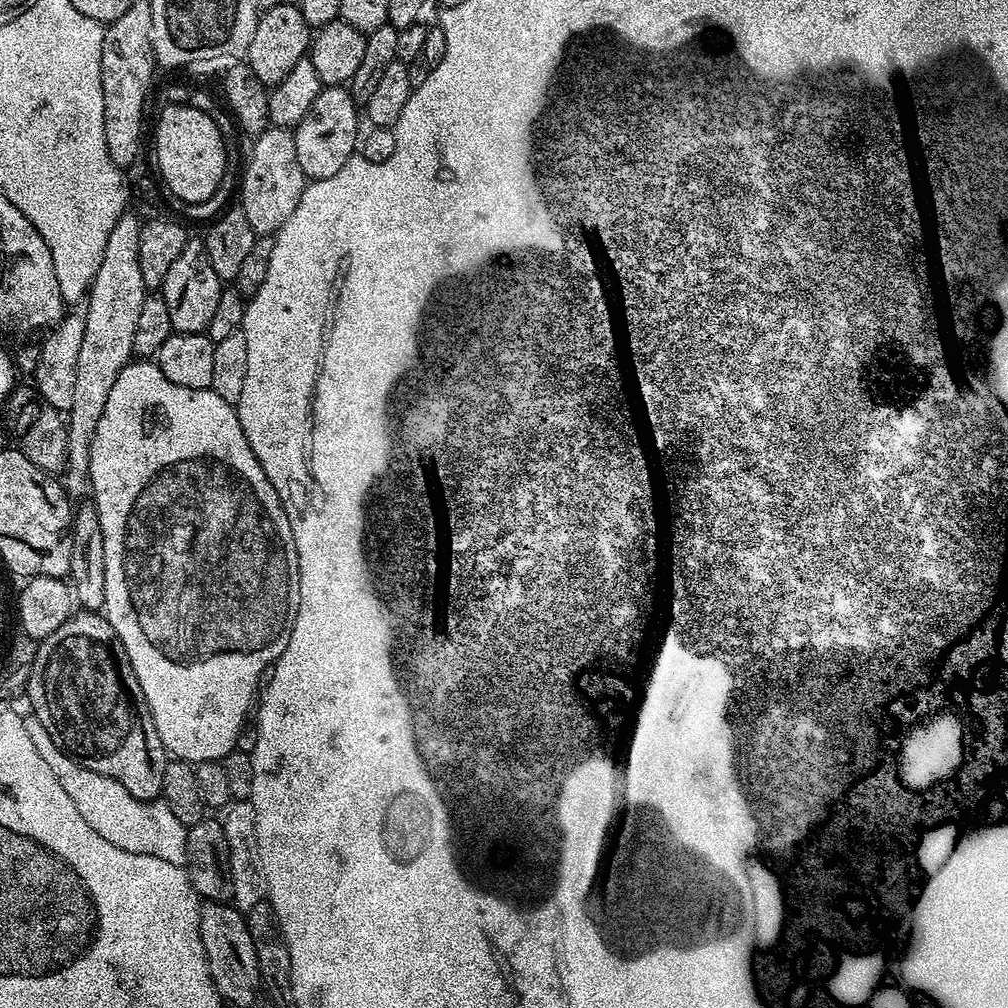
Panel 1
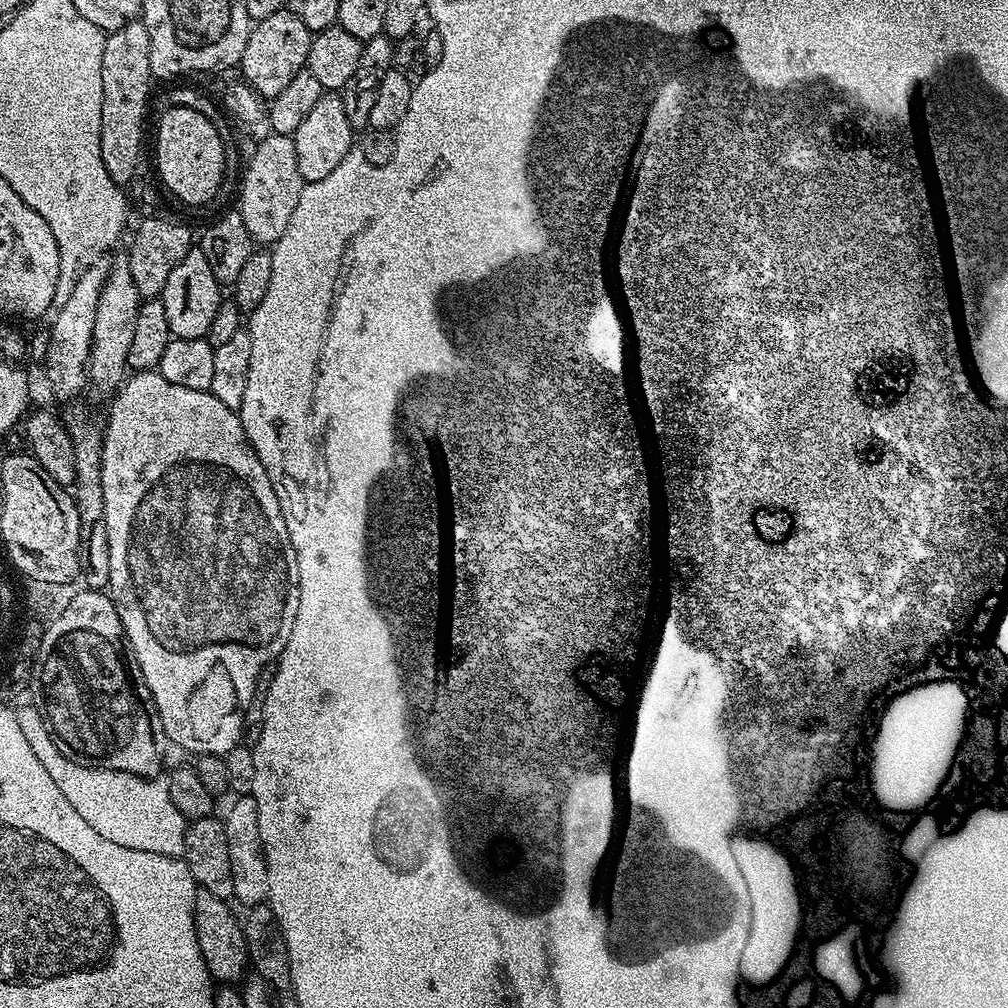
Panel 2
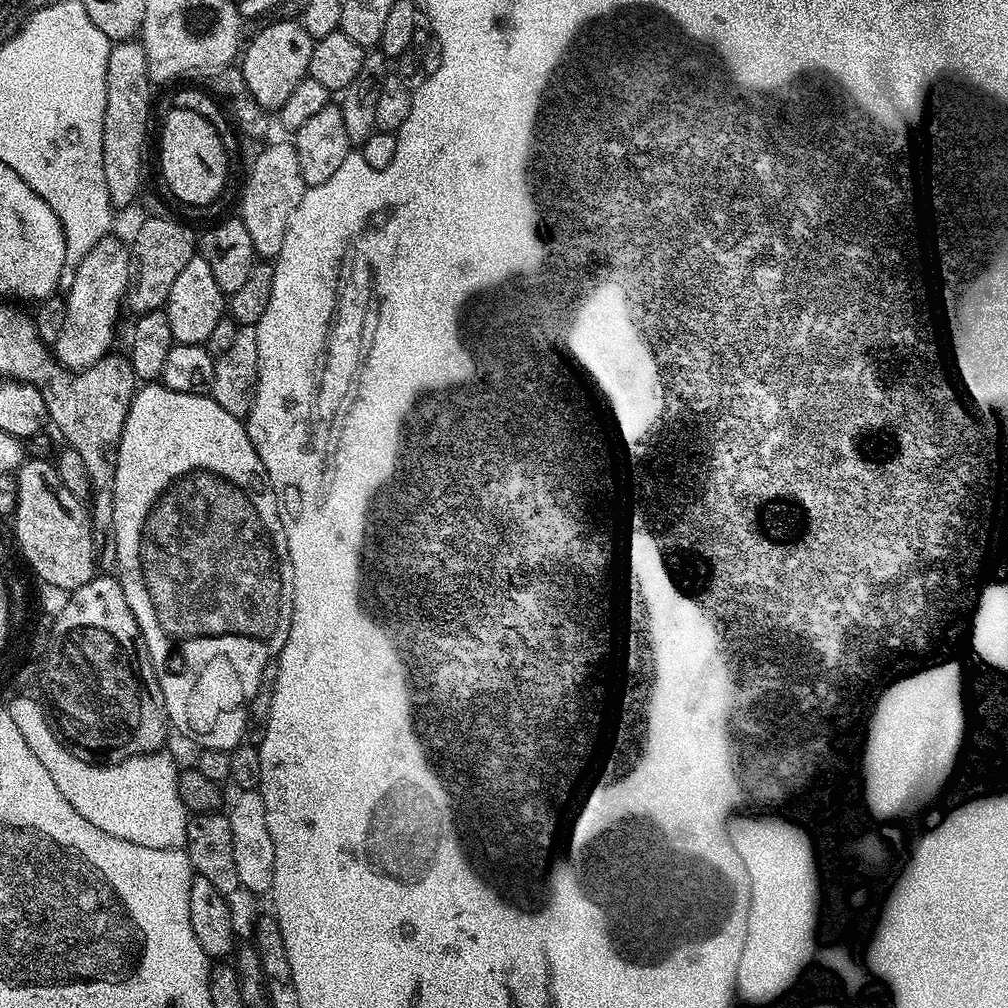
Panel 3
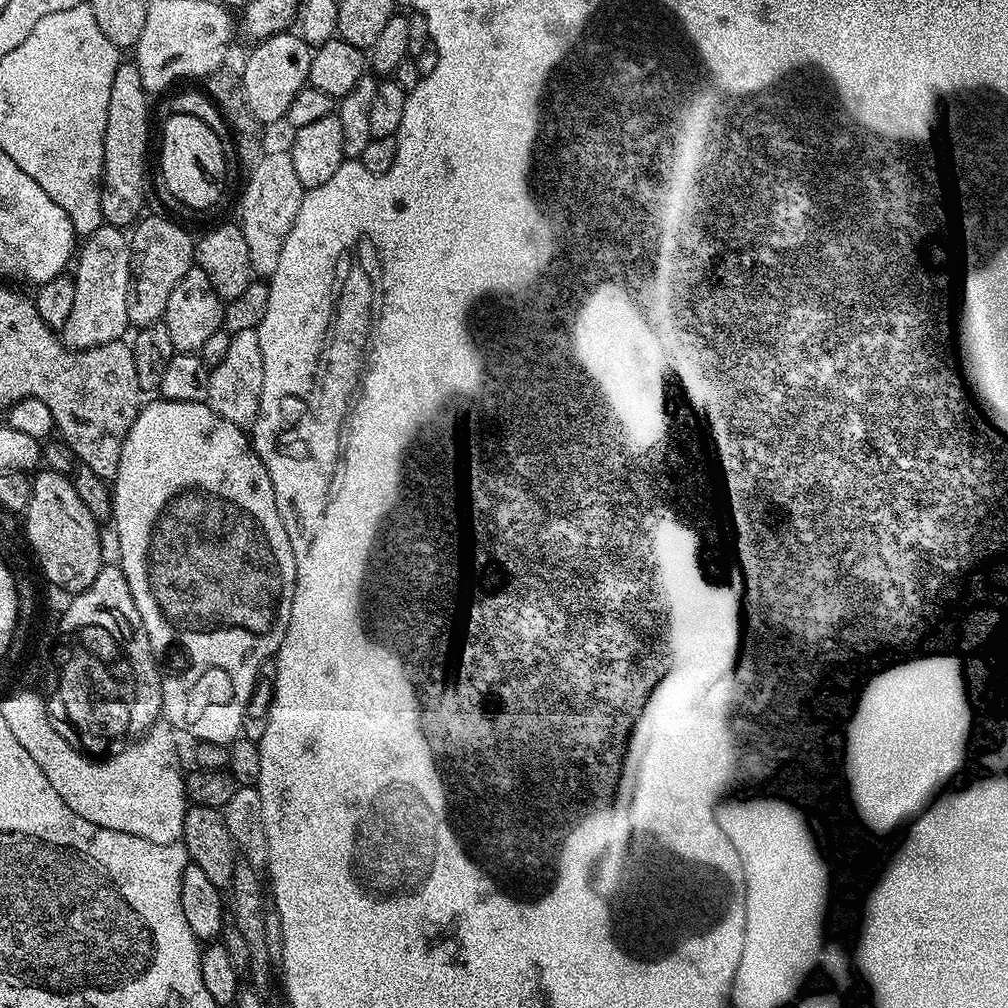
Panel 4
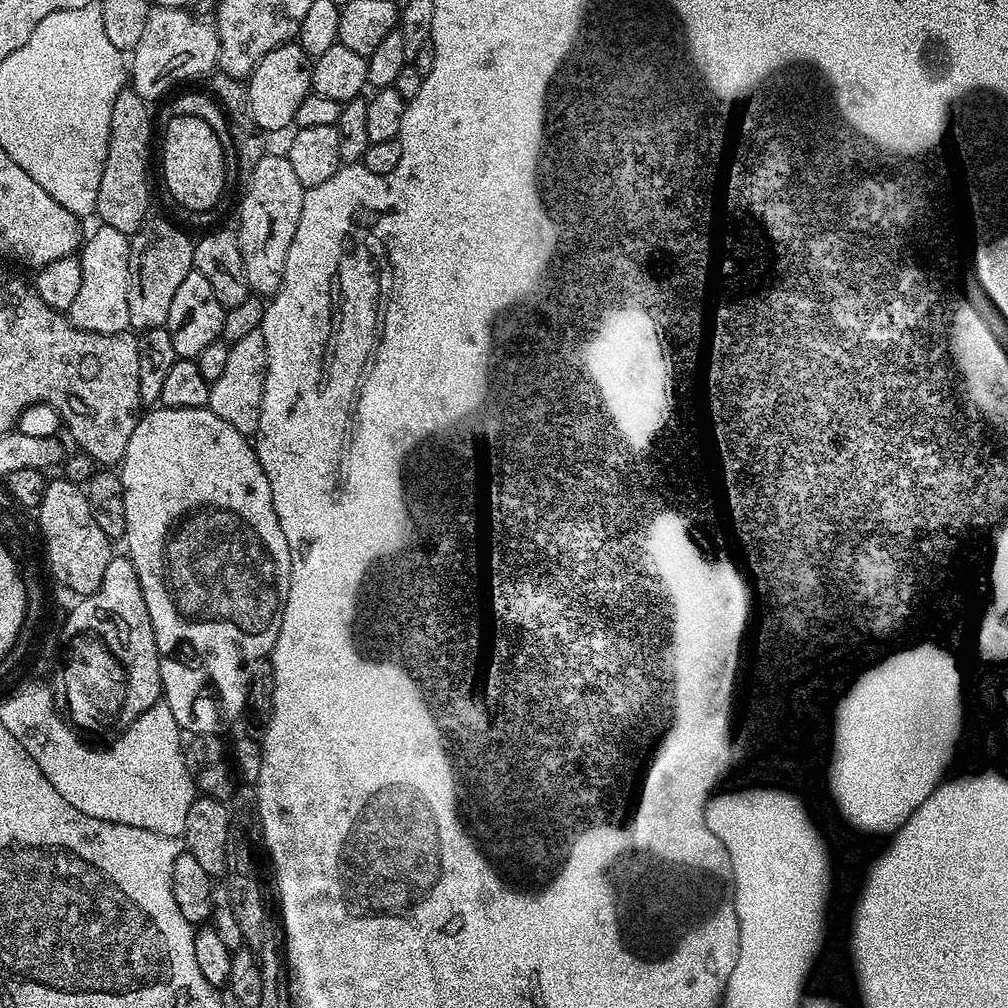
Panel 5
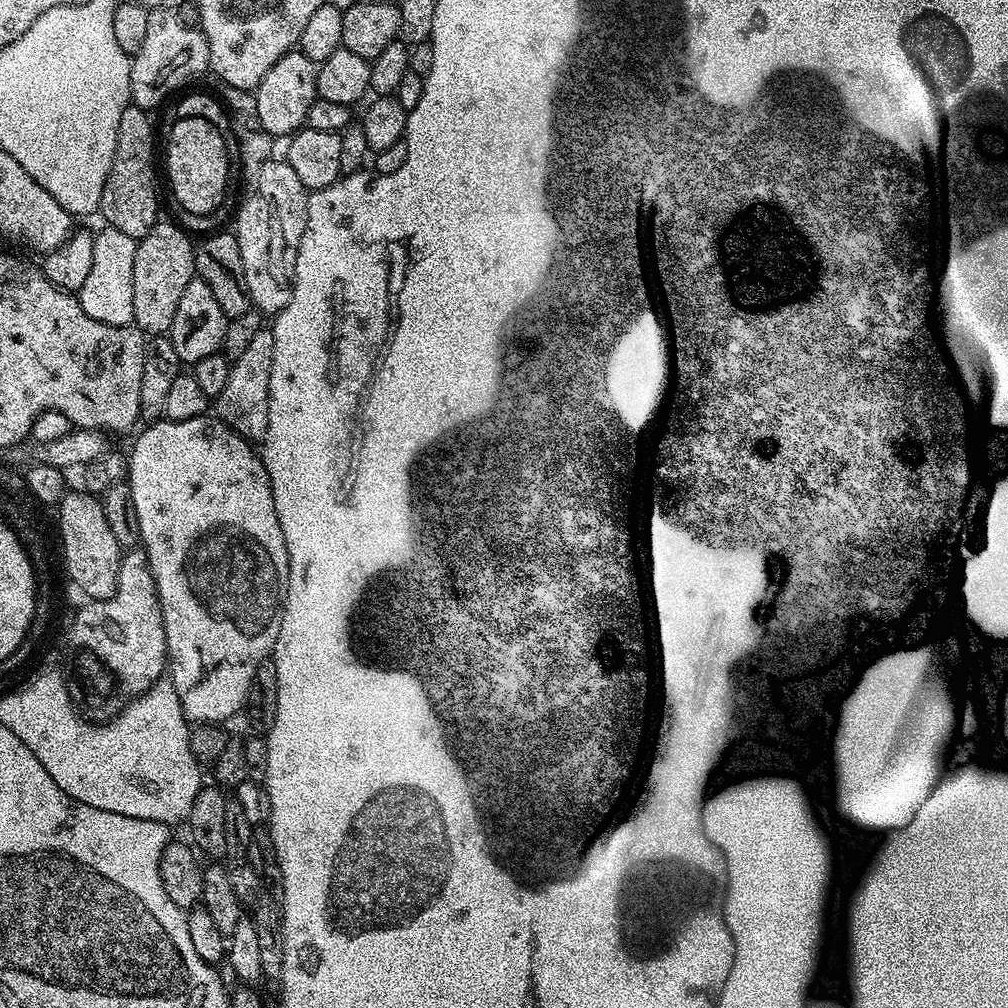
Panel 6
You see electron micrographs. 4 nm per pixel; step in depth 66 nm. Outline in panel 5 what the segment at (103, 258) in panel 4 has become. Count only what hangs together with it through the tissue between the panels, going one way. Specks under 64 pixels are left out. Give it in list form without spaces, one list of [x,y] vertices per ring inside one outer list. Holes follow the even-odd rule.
[[[96,226],[92,237],[83,241],[78,252],[82,266],[82,286],[67,315],[75,327],[107,336],[119,336],[130,328],[130,236],[122,230]]]

